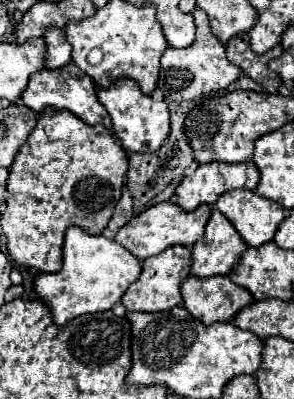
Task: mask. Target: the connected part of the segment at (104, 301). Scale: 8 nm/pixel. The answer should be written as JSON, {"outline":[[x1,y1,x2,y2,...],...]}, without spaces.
{"outline":[[69,227,63,245,63,267,57,273,39,273,35,279,35,293,51,309,55,325,65,325,67,321,83,313,109,311,117,301,121,301,125,289,141,275,141,263,119,243,105,239,103,235,89,235,81,227]]}

